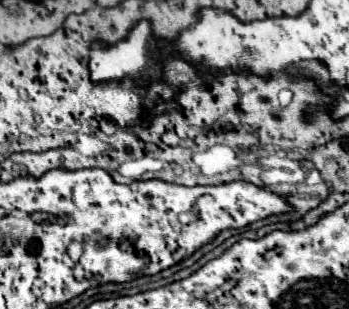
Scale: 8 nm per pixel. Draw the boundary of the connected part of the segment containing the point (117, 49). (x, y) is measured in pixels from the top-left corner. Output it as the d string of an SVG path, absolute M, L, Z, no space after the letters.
M139 20L129 36L117 44L95 44L89 50L91 82L123 82L125 78L137 80L137 74L147 68L143 48L153 34L151 20Z

